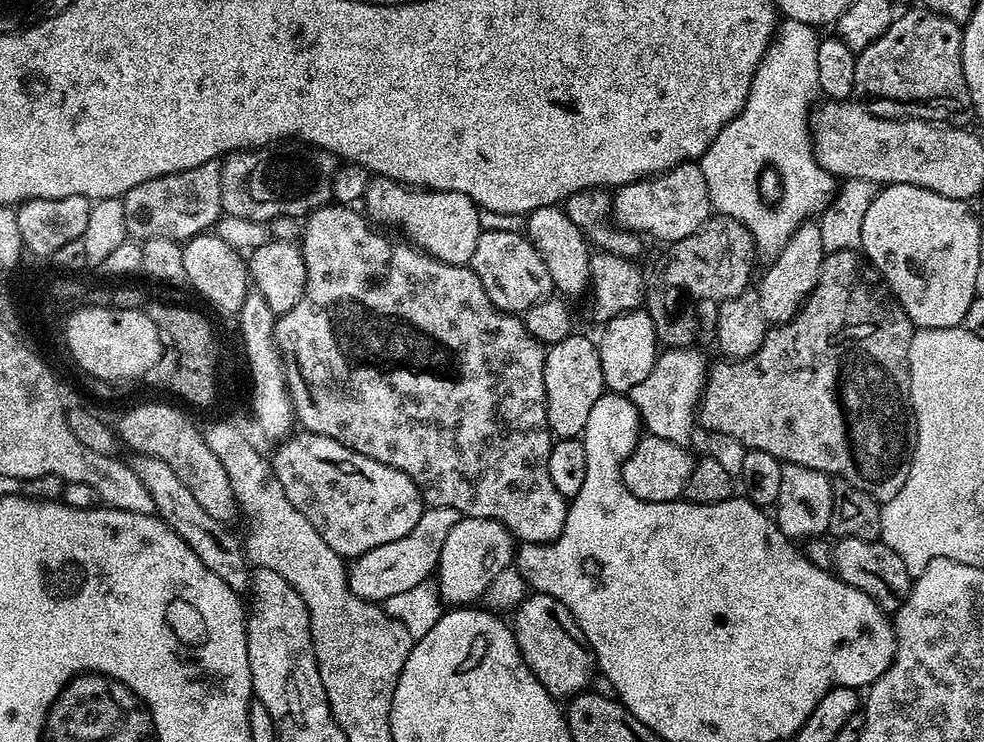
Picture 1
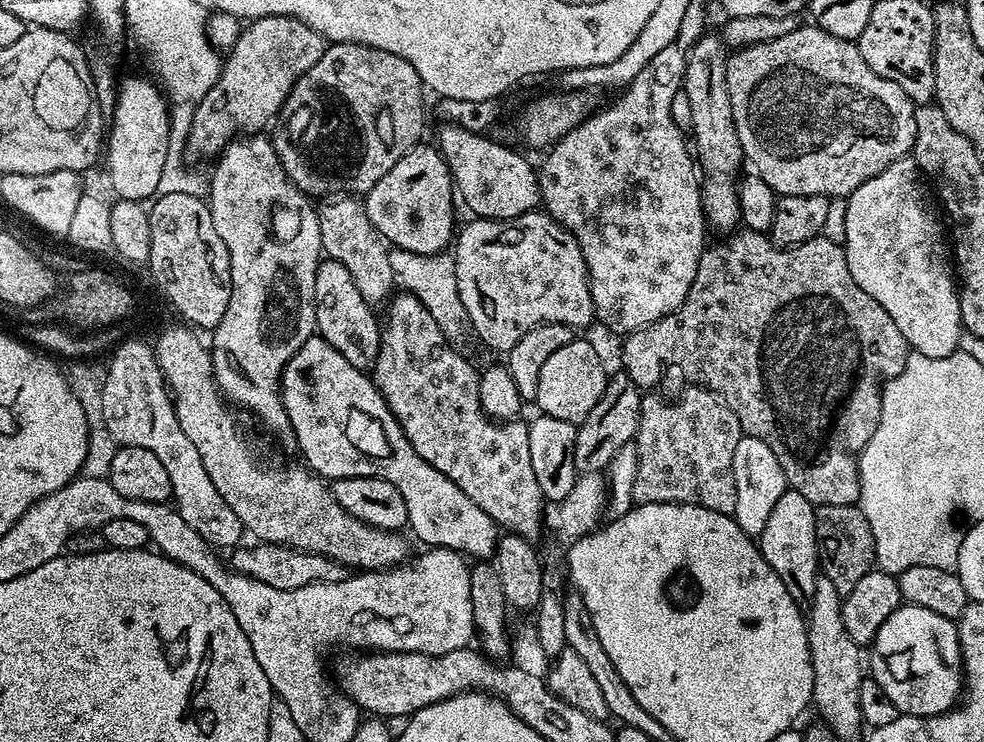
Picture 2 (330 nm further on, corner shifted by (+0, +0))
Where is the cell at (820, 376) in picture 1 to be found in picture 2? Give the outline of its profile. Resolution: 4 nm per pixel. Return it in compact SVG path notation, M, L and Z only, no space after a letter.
M745 226L720 238L717 244L709 243L705 247L698 262L698 274L694 274L694 282L690 286L690 294L677 312L672 312L666 318L641 328L639 332L631 333L629 340L632 341L624 352L622 368L639 389L647 390L654 387L660 372L666 371L667 368L677 368L688 382L716 392L728 403L730 410L734 410L741 433L766 442L766 446L774 450L774 458L778 458L778 466L782 466L787 487L798 490L802 498L814 505L826 506L846 506L859 501L858 454L866 446L866 442L870 442L880 421L882 381L902 374L910 355L906 338L902 338L902 330L894 326L894 318L890 318L890 314L886 314L886 310L882 310L882 306L878 306L878 302L874 302L874 298L870 298L870 294L866 294L866 290L858 286L858 282L854 282L854 274L850 274L850 266L846 266L846 254L841 245L828 241L824 235L819 235L812 240L796 244L793 248L779 248L765 233L755 232Z

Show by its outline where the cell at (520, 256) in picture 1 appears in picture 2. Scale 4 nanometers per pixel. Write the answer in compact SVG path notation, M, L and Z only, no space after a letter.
M543 210L527 212L513 220L469 219L464 229L459 229L454 240L458 294L468 315L467 323L488 348L506 354L526 334L539 324L558 322L580 330L593 323L596 311L590 294L590 282L582 250L570 234L553 216Z

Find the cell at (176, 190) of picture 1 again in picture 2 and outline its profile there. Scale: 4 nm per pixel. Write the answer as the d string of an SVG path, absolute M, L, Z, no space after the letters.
M267 16L251 21L227 53L218 82L214 82L210 94L202 98L194 114L187 147L200 156L216 158L241 134L264 130L275 116L277 119L281 115L296 79L322 58L328 45L329 41L318 34L318 30L293 16Z

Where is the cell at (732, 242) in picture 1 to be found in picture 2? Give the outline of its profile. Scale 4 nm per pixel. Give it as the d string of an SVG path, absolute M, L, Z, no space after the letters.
M622 370L614 372L608 380L602 398L577 425L575 438L575 468L577 473L602 472L607 469L614 454L622 446L631 443L641 422L641 402L644 399L641 389Z

